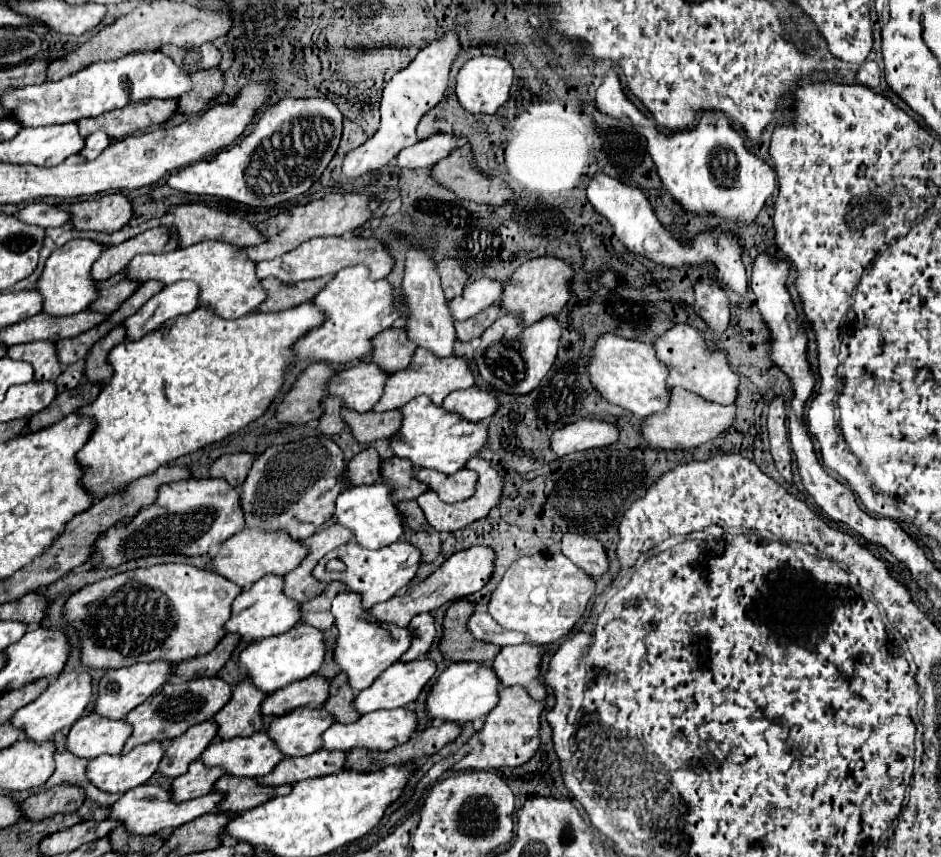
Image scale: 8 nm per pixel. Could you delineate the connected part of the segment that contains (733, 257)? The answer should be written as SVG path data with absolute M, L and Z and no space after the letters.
M598 174L592 178L590 186L588 186L588 200L594 206L594 210L604 216L610 226L614 228L614 236L618 238L620 244L626 246L626 250L630 250L636 256L642 256L658 266L668 266L668 268L686 268L686 266L712 266L716 270L716 280L736 292L738 296L746 298L750 292L748 280L746 280L746 272L740 260L740 244L730 236L730 234L722 234L720 230L714 232L704 232L698 234L694 242L690 244L680 244L656 218L646 194L634 186L626 186L610 176Z

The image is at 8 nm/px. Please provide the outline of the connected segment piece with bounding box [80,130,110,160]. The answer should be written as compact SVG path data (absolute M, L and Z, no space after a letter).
M98 130L98 132L94 132L94 134L90 134L90 136L86 138L86 144L84 144L80 156L88 158L88 160L94 160L108 144L110 144L110 138L108 138L104 132Z

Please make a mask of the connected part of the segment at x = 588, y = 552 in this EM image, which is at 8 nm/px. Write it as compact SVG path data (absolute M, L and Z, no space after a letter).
M566 532L560 540L560 552L594 578L600 578L608 568L608 556L602 544L584 534Z

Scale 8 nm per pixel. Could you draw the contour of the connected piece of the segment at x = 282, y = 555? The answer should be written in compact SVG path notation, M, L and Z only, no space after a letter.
M244 528L242 532L234 534L222 544L222 550L210 560L208 568L216 574L222 574L224 578L238 584L240 588L246 588L248 584L254 584L268 574L276 574L276 576L288 574L298 566L298 562L302 562L304 556L306 556L306 548L302 548L300 542L292 540L286 532L264 532L264 530Z

